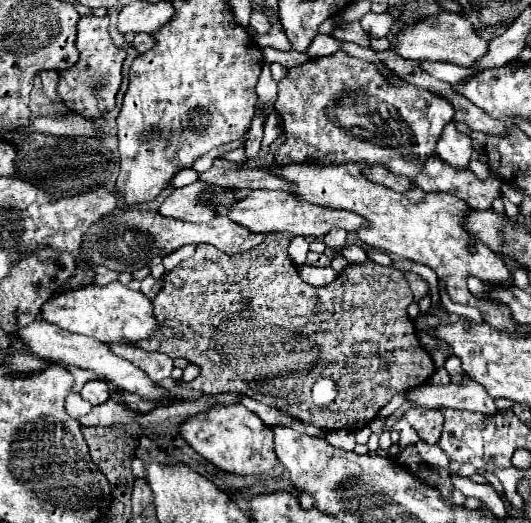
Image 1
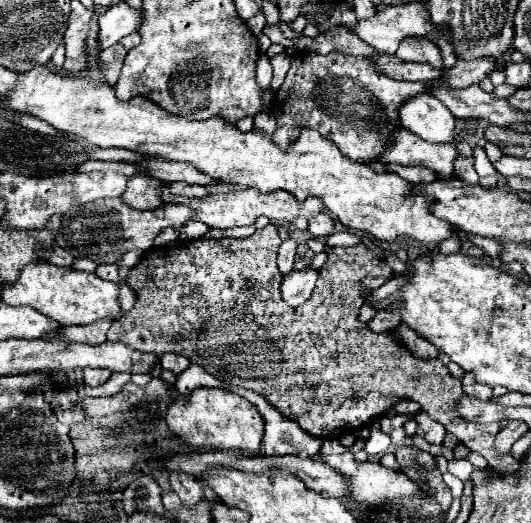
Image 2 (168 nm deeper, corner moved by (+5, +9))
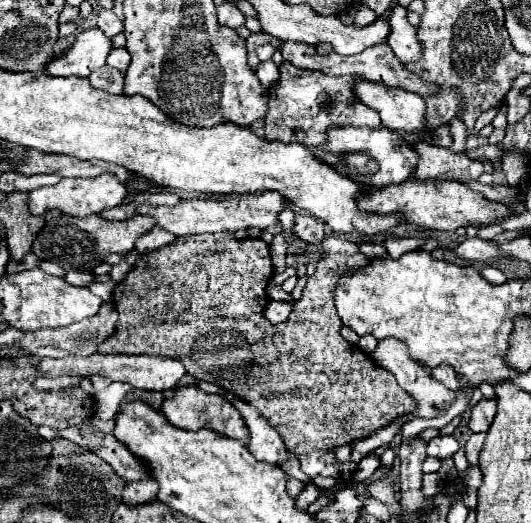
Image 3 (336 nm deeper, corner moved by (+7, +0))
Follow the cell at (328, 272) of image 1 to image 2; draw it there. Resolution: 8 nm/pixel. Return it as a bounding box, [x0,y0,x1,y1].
[281,268,319,308]

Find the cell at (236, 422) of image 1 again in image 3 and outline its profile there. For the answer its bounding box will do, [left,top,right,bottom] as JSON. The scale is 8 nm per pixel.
[161,385,249,443]

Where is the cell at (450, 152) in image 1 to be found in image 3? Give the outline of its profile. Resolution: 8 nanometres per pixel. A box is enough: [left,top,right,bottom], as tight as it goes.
[353,77,427,135]

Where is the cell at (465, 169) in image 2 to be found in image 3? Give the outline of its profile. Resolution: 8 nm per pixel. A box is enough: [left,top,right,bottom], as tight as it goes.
[415,141,493,181]

